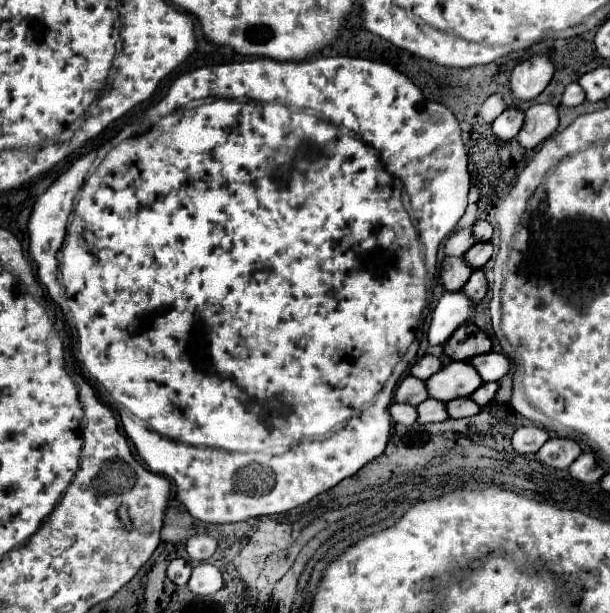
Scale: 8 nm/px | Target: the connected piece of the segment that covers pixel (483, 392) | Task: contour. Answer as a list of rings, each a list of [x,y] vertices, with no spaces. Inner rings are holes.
[[[484,383],[484,385],[480,385],[480,387],[470,395],[470,399],[472,399],[474,403],[478,403],[480,407],[484,407],[484,405],[488,405],[488,403],[494,399],[498,387],[500,387],[500,383]]]

